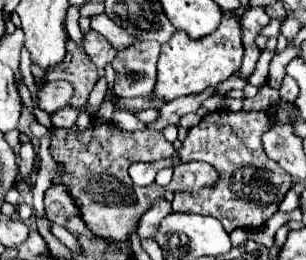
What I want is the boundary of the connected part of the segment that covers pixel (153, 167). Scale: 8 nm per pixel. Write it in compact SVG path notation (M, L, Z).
M160 160L160 162L156 162L156 164L134 164L134 166L130 166L130 178L136 182L136 184L142 184L142 186L146 186L146 184L152 184L154 182L154 174L160 170L160 168L164 168L164 166L168 166L168 160Z

